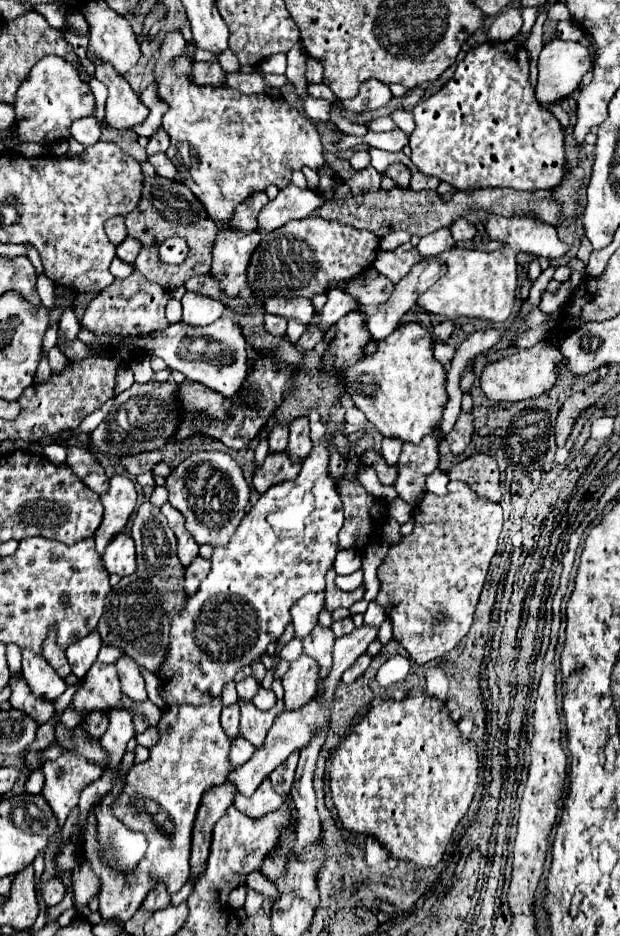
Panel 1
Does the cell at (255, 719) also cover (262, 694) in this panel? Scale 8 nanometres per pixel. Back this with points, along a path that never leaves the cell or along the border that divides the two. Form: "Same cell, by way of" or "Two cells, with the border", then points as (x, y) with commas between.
Two cells, with the border (251, 701), (259, 710), (265, 711), (270, 710), (278, 702), (278, 700)

